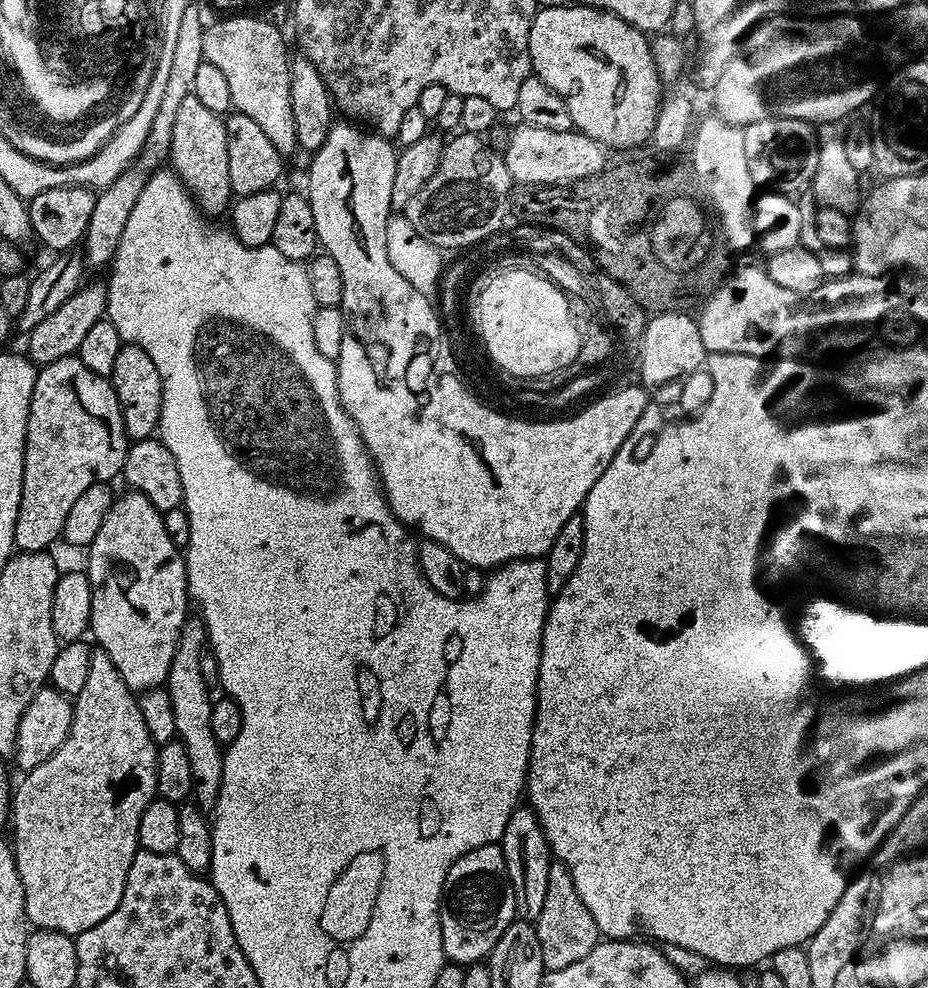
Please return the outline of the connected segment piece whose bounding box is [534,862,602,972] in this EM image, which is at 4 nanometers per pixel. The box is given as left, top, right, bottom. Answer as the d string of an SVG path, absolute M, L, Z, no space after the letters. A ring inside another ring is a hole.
M553 862L550 866L550 878L546 882L546 899L542 901L542 914L535 920L538 942L542 946L542 962L547 971L563 970L574 962L579 962L594 950L602 937L594 922L594 914L586 910L586 902L578 894L578 886L574 886L574 878L570 878L570 870L566 865Z

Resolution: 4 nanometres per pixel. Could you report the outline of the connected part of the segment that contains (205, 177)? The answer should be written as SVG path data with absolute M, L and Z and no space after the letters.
M187 96L179 103L168 152L172 162L171 171L176 173L196 207L208 218L216 218L224 207L225 211L234 196L230 186L230 158L226 146L228 135L224 121L225 117L221 113L207 109L202 102L198 102L196 96Z

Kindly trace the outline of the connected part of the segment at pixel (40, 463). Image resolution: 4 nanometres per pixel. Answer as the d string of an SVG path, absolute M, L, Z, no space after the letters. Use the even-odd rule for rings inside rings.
M76 354L43 365L36 373L34 394L30 398L24 447L22 498L14 526L15 547L21 552L42 552L51 549L51 544L62 537L66 516L73 509L74 502L95 483L107 484L123 473L129 443L122 422L120 403L109 377L94 374L94 370L86 370L86 366L82 366L79 355Z

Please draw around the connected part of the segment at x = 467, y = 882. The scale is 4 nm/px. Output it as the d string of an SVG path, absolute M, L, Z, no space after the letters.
M499 844L478 846L450 866L440 902L440 929L444 954L451 963L467 966L483 961L517 916L514 886Z

